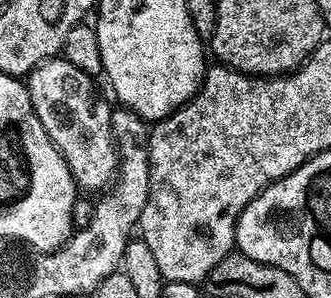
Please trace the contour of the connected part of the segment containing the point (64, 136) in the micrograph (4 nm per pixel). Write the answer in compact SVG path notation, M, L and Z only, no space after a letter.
M64 57L45 60L27 76L31 105L39 121L43 121L43 129L64 157L78 188L100 192L114 182L119 156L111 129L110 104L93 100L93 83L91 76L75 69Z

